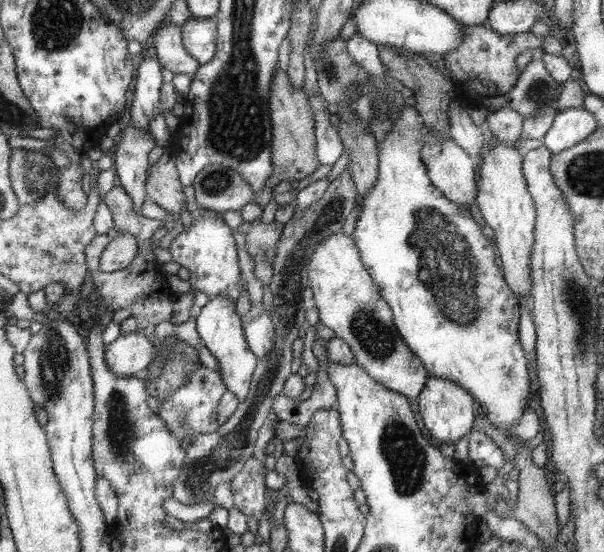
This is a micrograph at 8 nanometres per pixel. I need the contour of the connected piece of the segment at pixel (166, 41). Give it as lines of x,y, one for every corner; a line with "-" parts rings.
168,19
159,31
156,31
150,44
156,50
158,63
175,74
190,74
194,78
202,66
183,44
183,28

